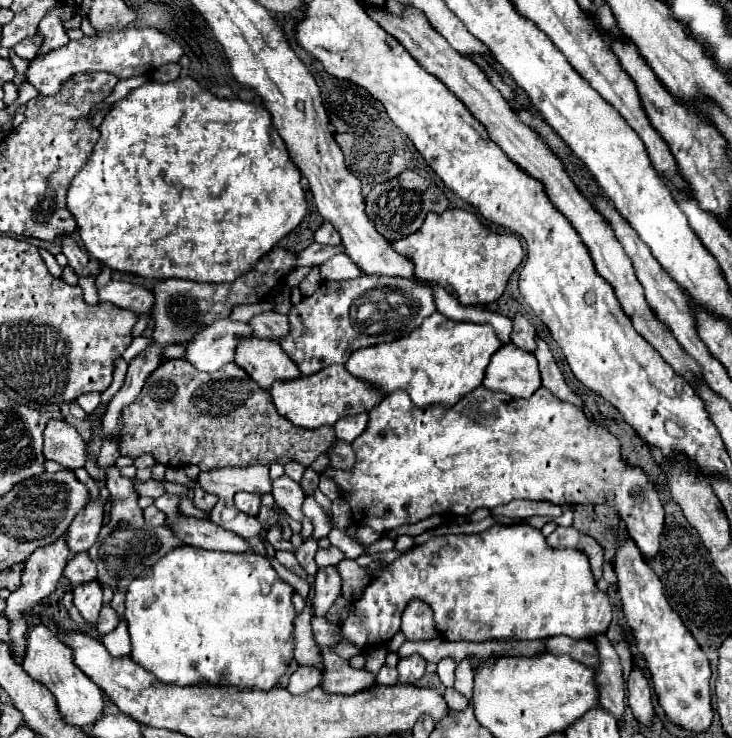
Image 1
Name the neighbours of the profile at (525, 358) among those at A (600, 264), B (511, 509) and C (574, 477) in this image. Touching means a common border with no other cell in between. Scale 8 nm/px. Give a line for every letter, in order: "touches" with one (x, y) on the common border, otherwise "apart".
A: apart
B: apart
C: touches (509, 394)

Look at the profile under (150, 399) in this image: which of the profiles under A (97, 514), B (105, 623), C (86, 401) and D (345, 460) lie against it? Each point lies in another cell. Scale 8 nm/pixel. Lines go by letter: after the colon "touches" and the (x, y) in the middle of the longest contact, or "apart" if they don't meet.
A: apart
B: apart
C: apart
D: touches (332, 447)

